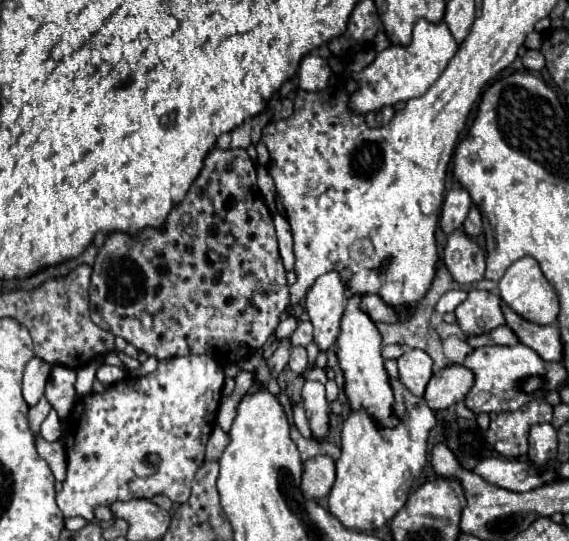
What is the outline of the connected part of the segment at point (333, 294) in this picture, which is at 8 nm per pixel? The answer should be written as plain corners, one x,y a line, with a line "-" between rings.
326,272
308,290
306,312
314,326
314,342
320,350
328,350
336,342
344,306
346,288
338,272

